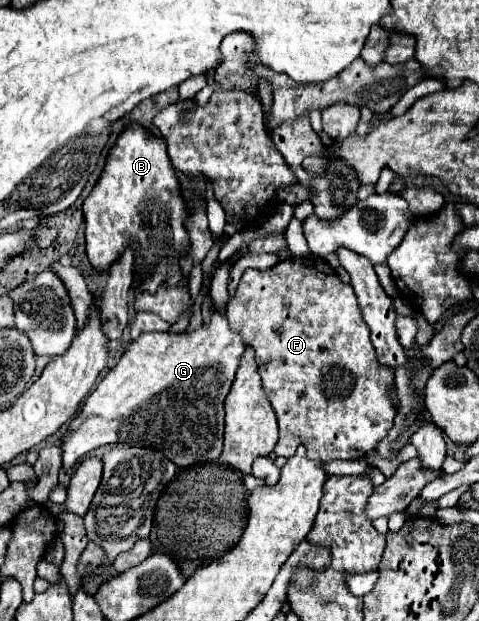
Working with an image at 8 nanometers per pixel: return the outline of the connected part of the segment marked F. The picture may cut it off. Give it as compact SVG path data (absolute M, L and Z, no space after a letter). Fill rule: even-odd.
M295 256L267 270L247 268L235 298L227 304L227 320L231 330L255 348L265 392L279 418L279 440L273 450L277 456L289 458L299 444L305 444L313 460L355 460L375 450L377 442L387 436L395 418L395 406L389 396L393 368L379 364L353 286L341 282L325 258Z

